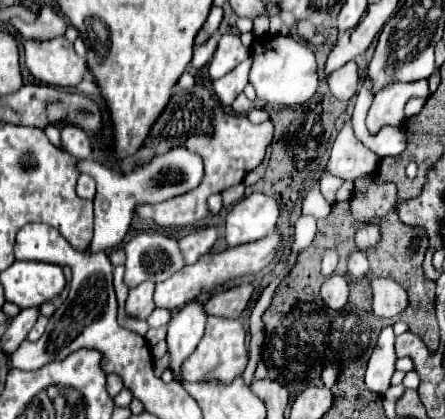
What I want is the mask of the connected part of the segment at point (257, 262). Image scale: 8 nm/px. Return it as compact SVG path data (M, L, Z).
M274 231L260 241L246 243L240 247L232 247L232 249L226 249L222 253L202 255L194 265L186 265L178 273L174 273L170 279L156 283L156 291L154 291L156 307L164 307L170 311L182 309L182 305L186 305L188 301L194 301L200 293L208 293L212 289L224 285L226 281L232 281L232 279L238 279L244 275L254 275L254 273L262 271L274 259L274 255L278 251L278 243L280 243L280 233Z

